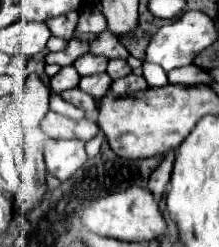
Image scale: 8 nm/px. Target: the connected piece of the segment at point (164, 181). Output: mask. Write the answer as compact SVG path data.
M169 152L165 154L163 162L159 164L159 168L151 174L151 180L147 184L147 188L153 192L155 200L161 198L161 194L167 190L167 184L169 184L169 176L171 176L171 168L173 168L173 158L175 158L175 152Z

